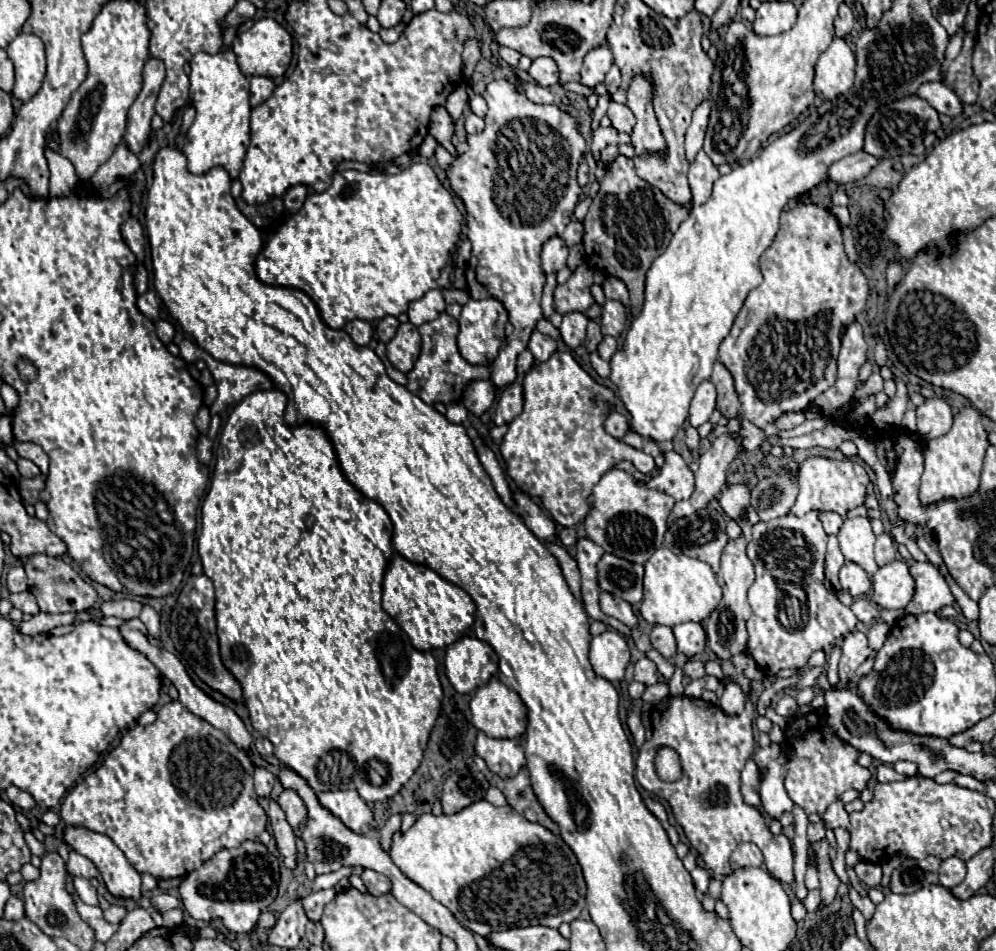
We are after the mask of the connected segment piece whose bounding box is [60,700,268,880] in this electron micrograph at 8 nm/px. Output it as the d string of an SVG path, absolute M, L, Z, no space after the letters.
M174 700L162 706L154 724L136 724L124 732L120 744L110 750L104 762L66 794L60 816L68 826L84 826L110 836L140 874L148 872L158 880L178 878L178 874L200 868L218 850L238 848L266 830L268 816L258 804L252 772L254 764L244 750Z

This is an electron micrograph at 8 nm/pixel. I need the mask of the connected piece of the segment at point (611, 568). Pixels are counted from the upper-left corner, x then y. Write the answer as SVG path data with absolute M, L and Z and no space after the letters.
M604 554L596 564L596 568L598 568L598 586L604 592L620 596L630 604L642 600L644 568L640 564L628 562L614 554Z

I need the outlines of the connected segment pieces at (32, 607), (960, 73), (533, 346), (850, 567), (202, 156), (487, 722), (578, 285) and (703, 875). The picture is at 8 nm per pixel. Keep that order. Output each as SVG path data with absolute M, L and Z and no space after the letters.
M18 592L18 594L10 594L10 602L14 604L14 608L22 610L24 614L38 614L40 608L36 604L36 598L30 592Z
M968 32L964 38L964 46L960 56L950 64L948 72L946 72L946 80L948 84L956 90L956 94L960 96L962 104L974 104L978 98L978 80L972 74L972 48L974 48L974 32Z
M534 330L528 343L528 350L534 354L536 362L544 362L556 350L556 342L551 337Z
M846 562L840 568L840 584L842 584L842 590L850 592L854 598L860 598L872 586L868 574L858 564L852 564L852 562Z
M232 50L218 54L198 52L190 60L190 66L190 102L196 116L182 144L188 170L192 174L206 174L208 170L220 166L232 180L236 180L242 168L244 152L250 144L250 80L240 72Z
M496 676L476 688L472 700L472 724L490 738L516 738L526 732L526 706L520 696Z
M582 264L576 268L576 272L570 276L566 284L556 286L554 290L554 308L556 312L586 312L592 304L594 298L590 294L590 286L594 284L592 280L592 268Z
M694 868L692 870L692 880L694 880L694 886L696 886L696 896L698 900L704 898L704 894L708 892L708 882L710 882L710 874L706 872L706 868Z

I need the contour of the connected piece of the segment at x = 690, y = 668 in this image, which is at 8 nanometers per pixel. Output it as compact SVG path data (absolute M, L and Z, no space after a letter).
M688 660L684 666L684 674L690 678L702 678L704 676L704 662L702 660Z

